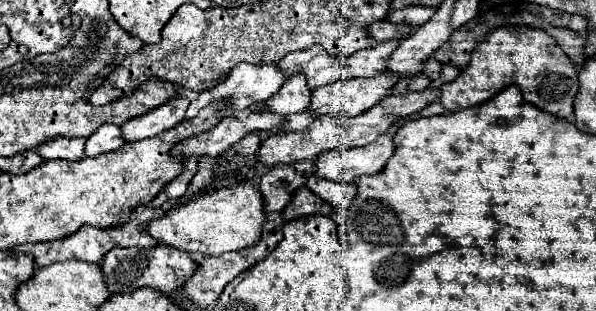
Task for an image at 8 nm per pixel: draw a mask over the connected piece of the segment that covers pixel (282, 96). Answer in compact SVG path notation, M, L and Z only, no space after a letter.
M291 76L287 78L285 86L265 102L263 112L273 112L273 114L295 114L295 112L305 112L309 108L309 88L305 76Z

